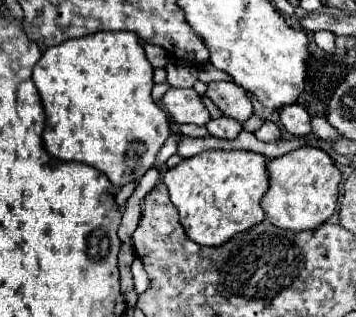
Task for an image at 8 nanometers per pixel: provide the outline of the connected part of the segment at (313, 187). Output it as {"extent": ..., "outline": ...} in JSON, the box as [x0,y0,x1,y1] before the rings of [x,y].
{"extent":[262,146,340,232],"outline":[[[312,146],[292,150],[284,156],[268,160],[266,170],[268,170],[268,190],[266,196],[262,198],[262,208],[266,212],[266,218],[274,226],[302,232],[324,224],[334,214],[338,204],[340,172],[324,150]]]}

